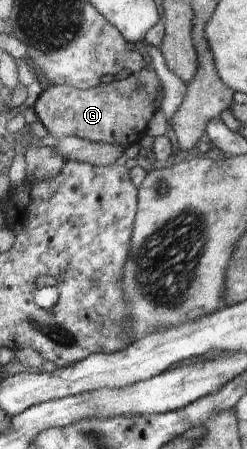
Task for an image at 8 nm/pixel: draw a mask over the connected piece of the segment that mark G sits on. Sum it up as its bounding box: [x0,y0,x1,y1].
[28,66,161,148]

